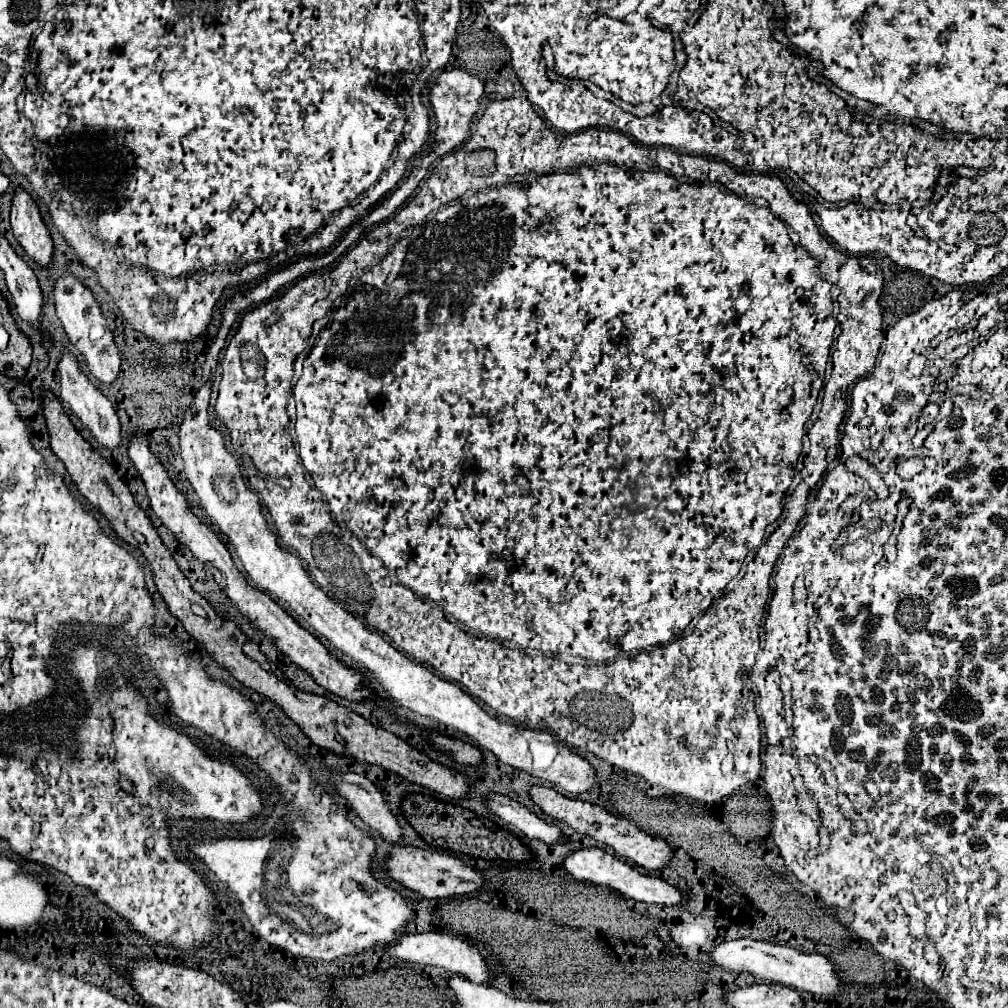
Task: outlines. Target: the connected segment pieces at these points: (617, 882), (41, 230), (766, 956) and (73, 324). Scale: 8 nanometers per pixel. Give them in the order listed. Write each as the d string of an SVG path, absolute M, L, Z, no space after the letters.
M582 847L582 849L576 849L572 851L562 867L578 881L588 881L588 883L596 883L596 885L604 885L604 887L610 887L618 893L622 893L624 897L630 897L634 901L644 901L644 903L664 903L664 905L674 905L674 903L680 903L684 901L684 895L682 891L678 891L676 887L668 885L664 879L660 877L650 877L650 875L642 875L638 873L636 869L632 869L628 863L624 863L622 859L618 859L616 855L610 855L606 853L604 849L600 847Z
M16 189L10 211L10 225L14 237L18 239L26 255L32 257L40 267L48 267L54 257L52 239L40 217L36 203L22 189Z
M734 939L734 941L724 941L716 945L710 953L710 959L714 961L716 967L732 973L750 973L754 977L788 985L792 989L808 991L814 995L824 995L832 999L838 993L840 979L836 975L834 963L830 963L822 955L806 955L796 949L784 947L784 945L774 945L766 941L754 941L754 939Z
M62 275L54 287L54 301L56 301L58 319L62 321L64 331L68 333L74 349L84 357L90 375L98 383L106 383L106 385L114 383L120 373L120 355L114 345L112 331L108 329L108 323L96 303L96 299L92 297L92 293L86 287L82 287L82 283L78 279L74 279L72 275Z

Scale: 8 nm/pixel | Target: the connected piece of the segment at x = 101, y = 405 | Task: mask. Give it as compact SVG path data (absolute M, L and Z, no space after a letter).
M62 353L58 369L60 369L60 375L62 375L62 391L60 391L62 401L70 405L74 415L92 431L94 439L104 449L118 449L120 443L122 443L122 433L120 433L120 421L118 421L118 415L116 415L112 403L86 379L86 375L80 373L78 363L70 353Z

